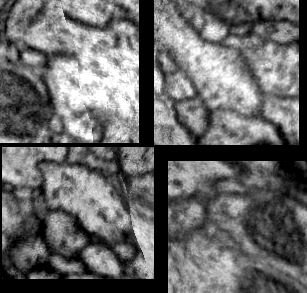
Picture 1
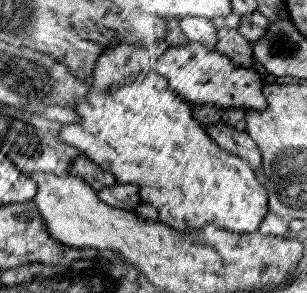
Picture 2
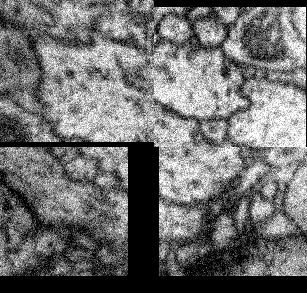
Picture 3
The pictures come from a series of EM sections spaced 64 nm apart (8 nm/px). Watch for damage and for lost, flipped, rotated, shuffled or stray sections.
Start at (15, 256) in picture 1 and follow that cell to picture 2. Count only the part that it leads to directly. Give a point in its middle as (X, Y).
(253, 27)

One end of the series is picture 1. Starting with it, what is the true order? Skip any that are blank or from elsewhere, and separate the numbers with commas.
1, 2, 3

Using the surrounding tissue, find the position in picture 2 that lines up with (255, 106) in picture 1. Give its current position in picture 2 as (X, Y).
(45, 190)

